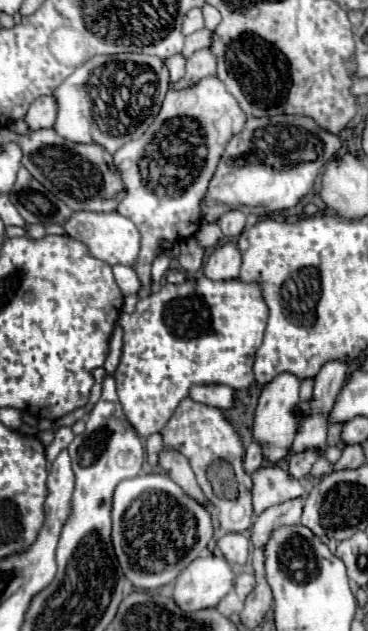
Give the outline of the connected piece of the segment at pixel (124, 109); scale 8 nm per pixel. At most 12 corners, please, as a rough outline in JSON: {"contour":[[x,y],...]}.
{"contour":[[97,55],[55,91],[53,129],[115,153],[161,109],[169,71]]}

